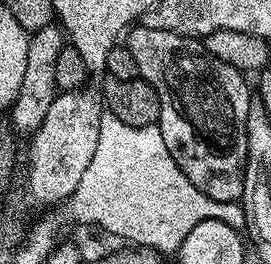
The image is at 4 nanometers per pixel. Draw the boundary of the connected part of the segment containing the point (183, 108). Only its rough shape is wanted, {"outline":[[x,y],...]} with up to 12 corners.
{"outline":[[135,26],[173,162],[243,199],[244,73],[196,37]]}

